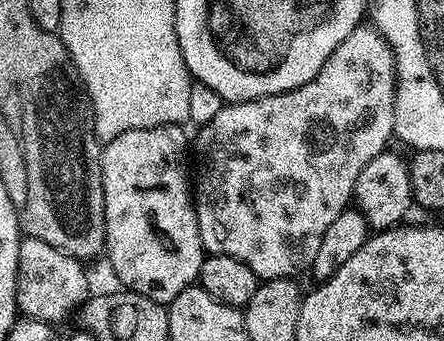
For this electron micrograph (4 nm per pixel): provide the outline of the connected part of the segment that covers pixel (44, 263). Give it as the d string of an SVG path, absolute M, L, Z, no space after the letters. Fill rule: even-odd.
M22 237L19 244L19 268L17 269L17 308L26 318L58 324L76 315L90 297L89 278L85 275L82 259L72 258L43 240Z

